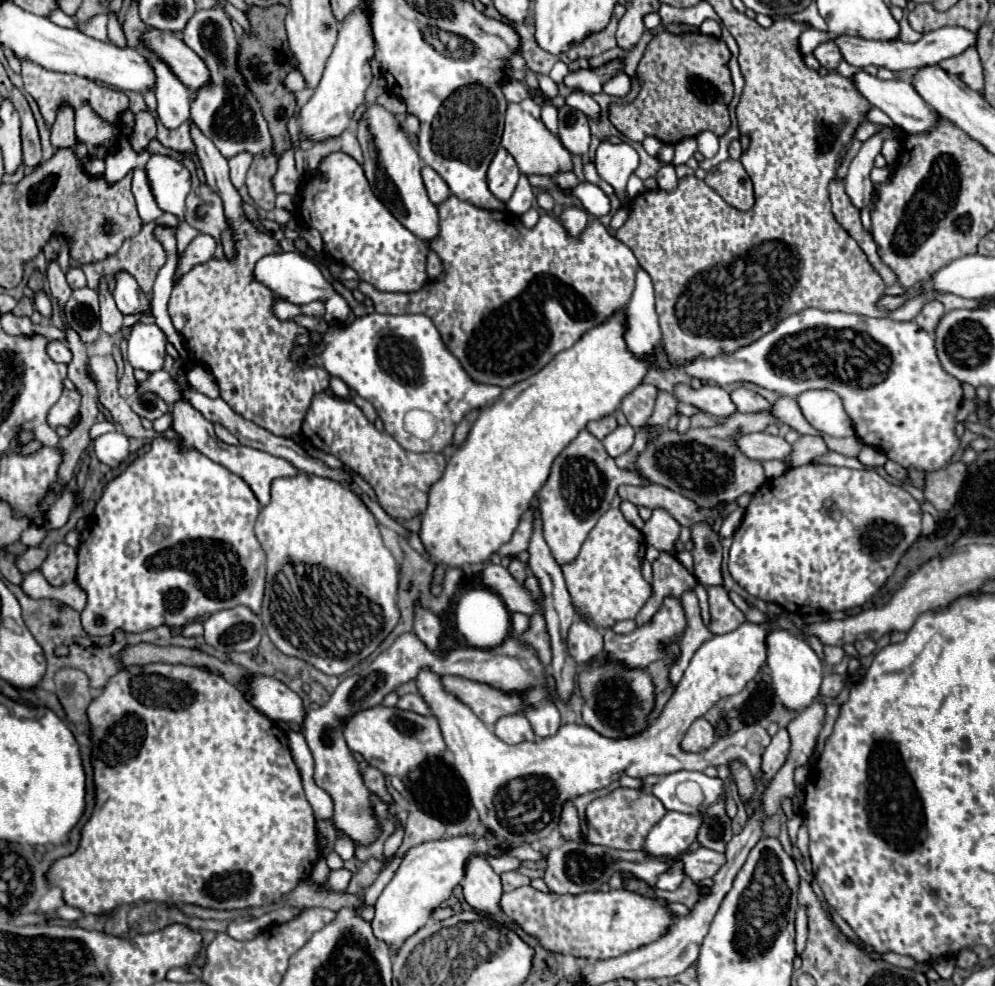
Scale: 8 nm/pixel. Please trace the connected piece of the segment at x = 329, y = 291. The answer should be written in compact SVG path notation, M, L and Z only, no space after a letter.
M282 252L282 254L264 256L262 260L256 262L254 276L260 282L264 282L268 288L272 288L280 298L284 298L292 304L308 304L312 300L322 300L326 304L326 322L328 324L342 324L348 318L348 314L352 312L350 304L334 290L330 280L326 280L322 276L320 268L296 252Z

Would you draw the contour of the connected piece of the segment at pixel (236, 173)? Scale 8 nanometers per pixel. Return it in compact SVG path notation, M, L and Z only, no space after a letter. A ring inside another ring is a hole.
M240 152L228 160L230 162L230 180L236 188L240 188L246 182L246 172L252 164L252 158L254 156L250 152Z

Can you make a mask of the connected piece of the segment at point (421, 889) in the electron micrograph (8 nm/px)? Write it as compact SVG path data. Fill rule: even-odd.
M474 834L474 836L460 836L460 838L448 838L448 840L434 840L434 842L422 842L418 846L412 846L404 856L394 872L388 886L382 890L380 898L374 904L374 920L372 930L378 940L388 944L392 952L398 952L398 948L404 944L406 938L410 938L416 930L420 930L430 918L432 910L446 902L452 896L452 888L462 882L464 878L464 864L470 854L490 854L490 856L502 856L504 852L498 848L502 840L490 836L490 834Z

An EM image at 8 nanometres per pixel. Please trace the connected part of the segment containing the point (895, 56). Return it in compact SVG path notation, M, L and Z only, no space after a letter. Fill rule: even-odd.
M946 26L946 28L938 28L938 30L922 34L922 38L914 44L898 40L898 38L896 40L864 40L864 38L854 38L854 36L840 36L834 42L838 44L844 60L852 66L866 68L866 66L874 64L874 66L882 66L882 68L888 68L892 72L898 72L898 70L912 70L912 68L916 70L920 66L938 64L944 58L958 56L968 46L976 44L976 34L972 34L960 26L952 26L952 28Z

